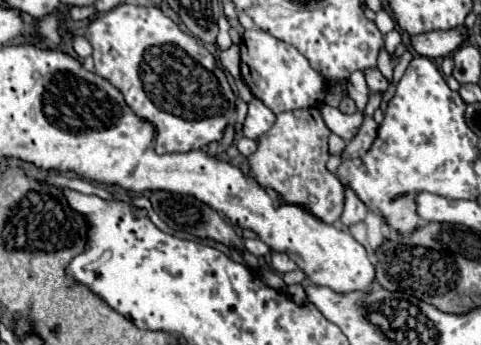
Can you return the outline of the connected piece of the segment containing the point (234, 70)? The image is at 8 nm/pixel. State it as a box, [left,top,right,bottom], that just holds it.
[217,43,239,81]

